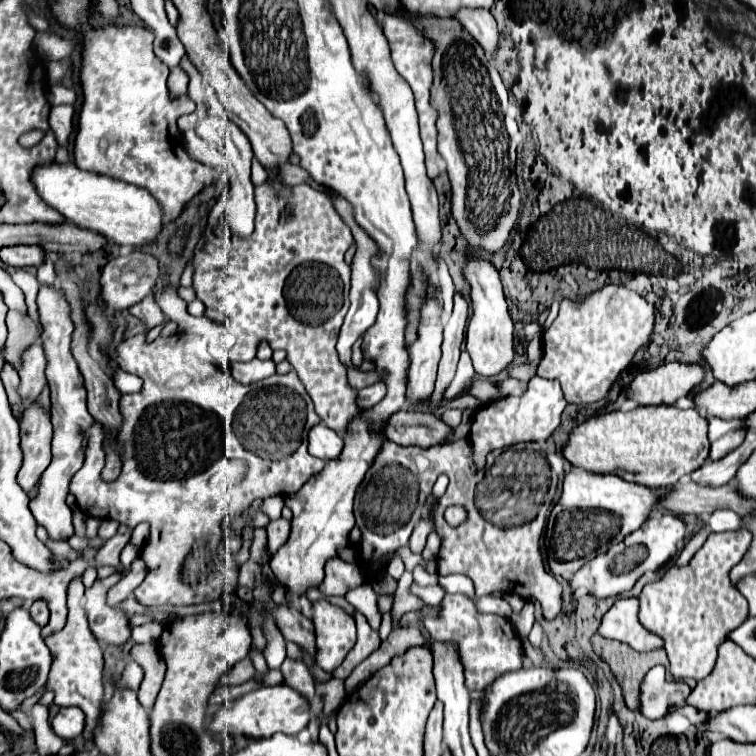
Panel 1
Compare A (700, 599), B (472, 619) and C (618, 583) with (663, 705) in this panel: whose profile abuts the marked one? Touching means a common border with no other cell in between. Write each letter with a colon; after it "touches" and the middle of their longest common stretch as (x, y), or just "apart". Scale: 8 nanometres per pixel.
A: touches (672, 676)
B: apart
C: apart

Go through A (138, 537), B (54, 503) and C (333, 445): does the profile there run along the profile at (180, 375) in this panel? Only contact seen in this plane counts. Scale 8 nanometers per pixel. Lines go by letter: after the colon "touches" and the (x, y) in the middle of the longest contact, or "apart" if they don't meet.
A: touches (148, 530)
B: touches (84, 457)
C: touches (311, 453)

